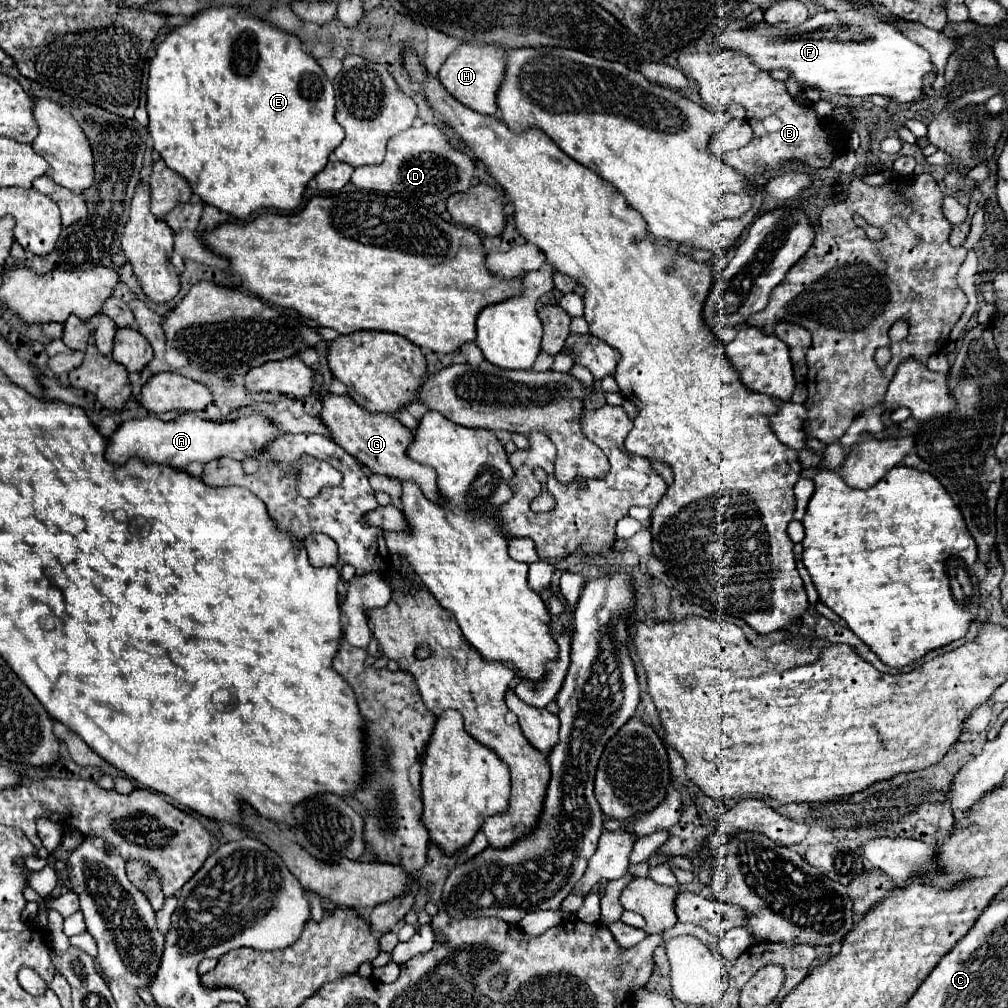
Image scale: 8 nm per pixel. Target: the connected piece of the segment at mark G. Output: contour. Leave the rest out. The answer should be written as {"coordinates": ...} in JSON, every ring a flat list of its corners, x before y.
{"coordinates":[[327,395,321,401,321,411,319,411,321,421,329,429,331,439,341,445,349,455,353,455,361,465,369,467,373,473,397,477,397,479,411,479,417,481,423,493,431,499,439,499,437,485,435,485,435,469,419,465,411,461,405,451,407,445,411,443,411,431,403,427,393,415,389,413,369,413,365,407,361,407,357,401,353,401,349,395]]}

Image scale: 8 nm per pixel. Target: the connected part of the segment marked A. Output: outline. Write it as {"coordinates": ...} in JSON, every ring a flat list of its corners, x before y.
{"coordinates":[[191,413,179,415,175,421,161,421,157,417,143,417,143,419,131,419,119,425,119,429,109,437,109,449,107,459,121,463,129,457,141,457,149,463,167,463,177,469,185,469,189,463,209,463,213,459,229,457,229,459,245,459,245,457,261,457,265,453,265,447,271,445,275,437,287,435,281,431,269,417,265,415,249,415,239,417,229,423,213,423,199,419]]}

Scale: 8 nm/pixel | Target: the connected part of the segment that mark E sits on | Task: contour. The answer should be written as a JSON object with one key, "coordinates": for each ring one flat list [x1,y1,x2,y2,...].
{"coordinates":[[241,5,207,7,207,9,199,11,197,15,193,15,189,23,169,31,167,37,157,45,155,57,149,63,147,97,149,97,149,103,147,103,149,133,153,139,153,149,161,155,161,159,167,163,169,169,177,171,191,183,193,193,197,193,203,199,203,203,219,207,221,211,227,211,229,215,235,215,239,219,249,217,259,207,275,207,275,209,283,209,283,211,293,211,301,203,301,197,303,197,303,191,305,191,309,179,313,179,327,165,329,155,333,153,333,149,337,149,337,145,345,137,343,127,335,119,333,85,327,79,321,65,309,53,305,53,301,49,301,41,295,35,259,19,257,15,249,13]]}

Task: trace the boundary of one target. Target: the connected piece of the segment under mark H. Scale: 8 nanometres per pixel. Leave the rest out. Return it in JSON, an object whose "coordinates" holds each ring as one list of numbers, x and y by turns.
{"coordinates":[[461,43,443,63,441,71,439,71,439,81,443,83,443,87,447,87,447,91,461,101,463,105,467,105,473,111,479,111,483,115,495,115,497,113,497,91,499,85,505,79,505,71,507,71,507,51,509,47,505,45,497,45,497,43,489,43,489,45,469,45,469,43]]}

